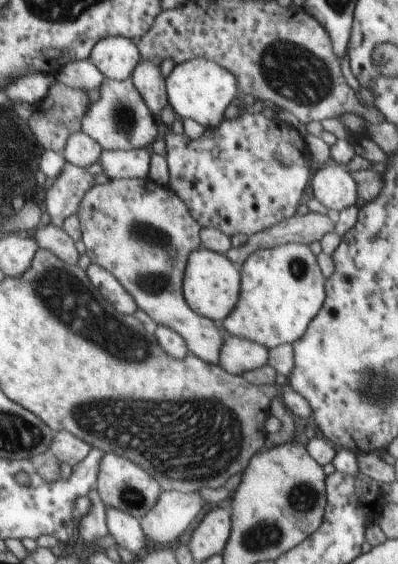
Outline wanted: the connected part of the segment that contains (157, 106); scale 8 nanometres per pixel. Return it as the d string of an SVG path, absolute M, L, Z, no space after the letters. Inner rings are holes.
M140 61L132 76L133 84L143 97L151 115L154 118L160 116L163 107L168 104L166 79L161 75L160 65L151 61Z

